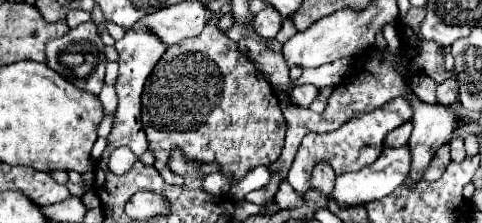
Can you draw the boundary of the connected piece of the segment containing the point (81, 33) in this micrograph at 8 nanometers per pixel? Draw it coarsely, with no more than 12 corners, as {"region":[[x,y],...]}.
{"region":[[95,22],[47,42],[47,66],[99,94],[105,44]]}

